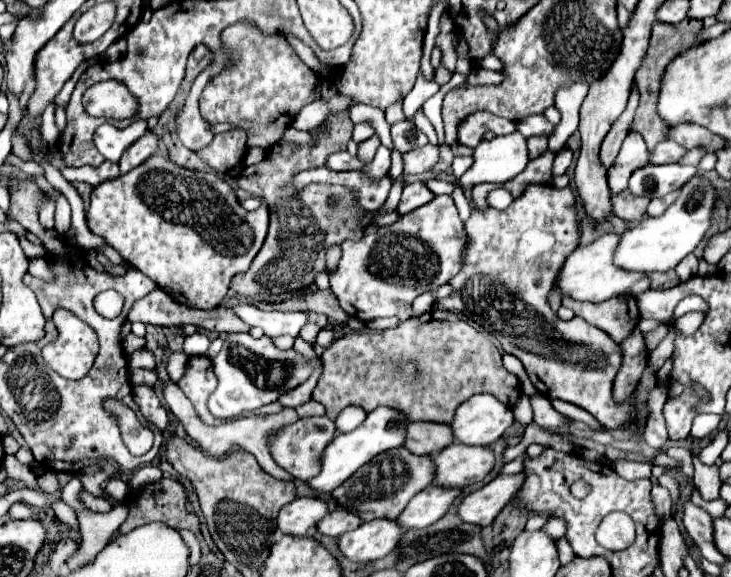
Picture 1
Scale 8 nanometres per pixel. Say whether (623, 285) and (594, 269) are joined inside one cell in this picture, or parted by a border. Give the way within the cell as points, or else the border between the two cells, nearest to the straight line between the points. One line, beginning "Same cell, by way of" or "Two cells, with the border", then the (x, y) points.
Same cell, by way of (607, 278)

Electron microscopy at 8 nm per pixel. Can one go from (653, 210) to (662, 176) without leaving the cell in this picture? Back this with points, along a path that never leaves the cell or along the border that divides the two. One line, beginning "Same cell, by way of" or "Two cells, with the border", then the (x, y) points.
Two cells, with the border (651, 199), (663, 198), (664, 196), (667, 196), (669, 193), (679, 191)

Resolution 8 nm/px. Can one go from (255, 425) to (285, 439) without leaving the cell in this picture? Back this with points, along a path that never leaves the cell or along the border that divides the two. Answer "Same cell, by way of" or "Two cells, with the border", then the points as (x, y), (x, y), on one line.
Two cells, with the border (295, 479), (272, 458), (270, 444), (273, 435), (279, 432), (279, 429), (294, 424), (299, 419)

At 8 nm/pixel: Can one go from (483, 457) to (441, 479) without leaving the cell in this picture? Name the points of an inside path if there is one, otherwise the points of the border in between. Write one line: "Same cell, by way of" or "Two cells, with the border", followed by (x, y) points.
Same cell, by way of (461, 468)

